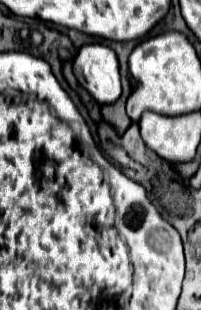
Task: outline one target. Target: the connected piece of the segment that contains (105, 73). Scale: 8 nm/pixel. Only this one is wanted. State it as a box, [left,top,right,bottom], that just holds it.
[73,43,121,105]

